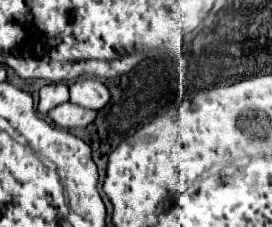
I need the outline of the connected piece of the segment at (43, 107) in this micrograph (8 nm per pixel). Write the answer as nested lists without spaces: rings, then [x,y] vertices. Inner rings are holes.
[[[49,83],[39,91],[39,113],[47,113],[59,103],[69,101],[69,89],[63,83]]]

